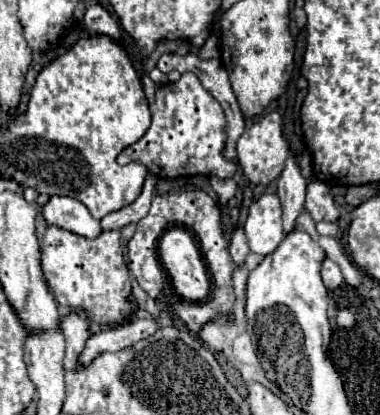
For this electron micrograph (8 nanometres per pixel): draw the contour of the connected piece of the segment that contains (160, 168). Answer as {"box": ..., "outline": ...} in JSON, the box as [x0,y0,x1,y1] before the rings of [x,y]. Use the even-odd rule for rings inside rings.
{"box":[118,73,238,179],"outline":[[[184,73],[176,83],[158,87],[156,103],[152,107],[152,125],[146,135],[118,155],[118,163],[142,163],[156,177],[190,177],[214,175],[230,179],[236,175],[238,165],[224,157],[226,149],[226,117],[220,103],[202,87],[194,73]]]}

